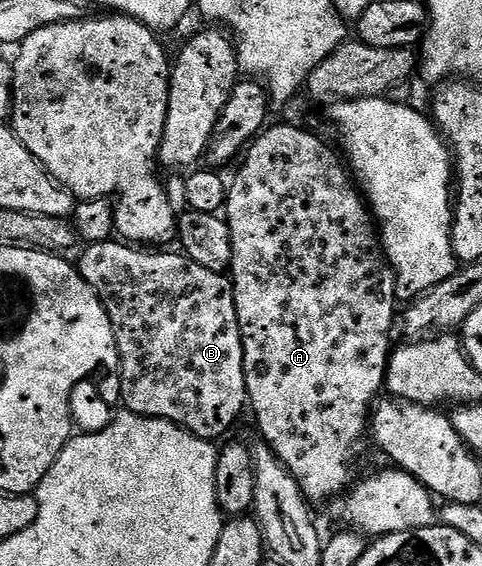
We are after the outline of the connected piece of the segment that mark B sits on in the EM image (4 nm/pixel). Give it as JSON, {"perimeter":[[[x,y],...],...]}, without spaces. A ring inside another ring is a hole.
{"perimeter":[[[121,239],[108,241],[94,241],[84,246],[79,262],[81,278],[87,284],[100,293],[106,302],[113,301],[112,308],[117,308],[116,316],[119,318],[113,322],[113,330],[117,336],[117,350],[121,356],[121,401],[124,408],[131,413],[137,413],[140,417],[158,417],[164,421],[172,421],[174,425],[181,426],[201,437],[204,441],[216,442],[237,421],[241,412],[246,412],[249,392],[247,391],[247,379],[243,367],[243,339],[239,331],[239,315],[235,307],[235,295],[233,294],[233,282],[225,273],[207,271],[207,267],[199,267],[186,257],[184,252],[165,253],[169,251],[146,251],[141,247],[134,247]]]}

